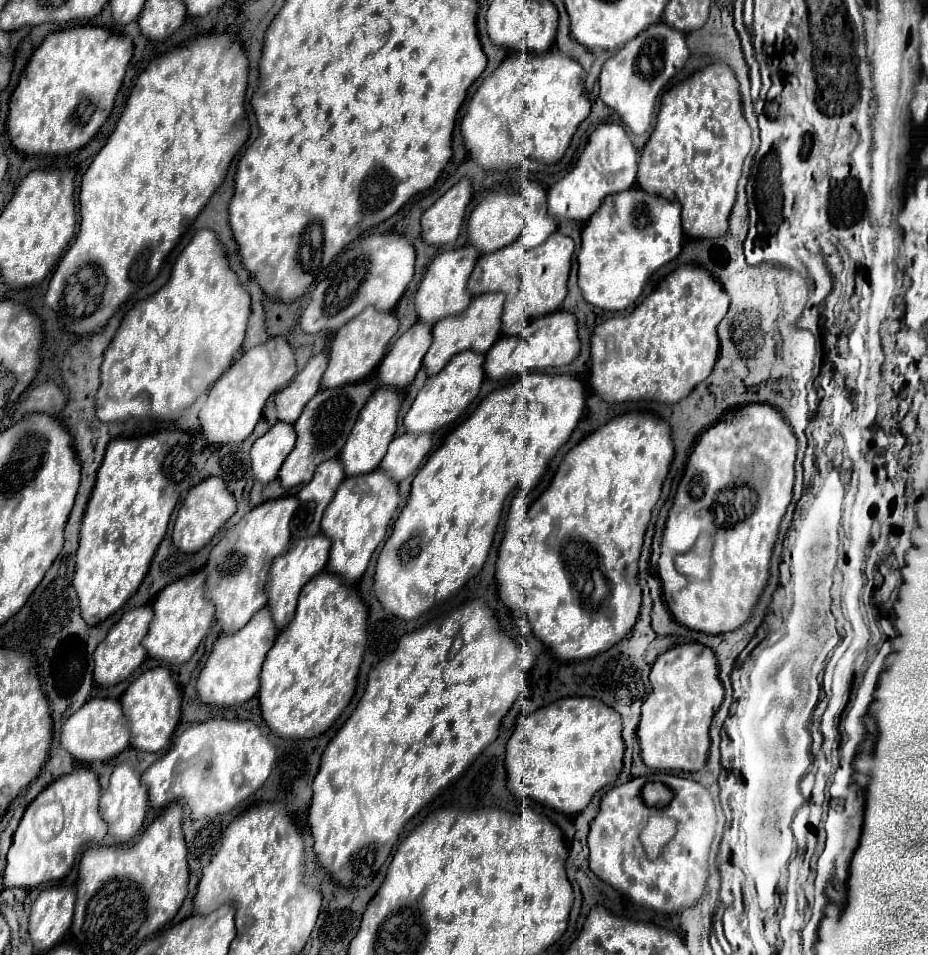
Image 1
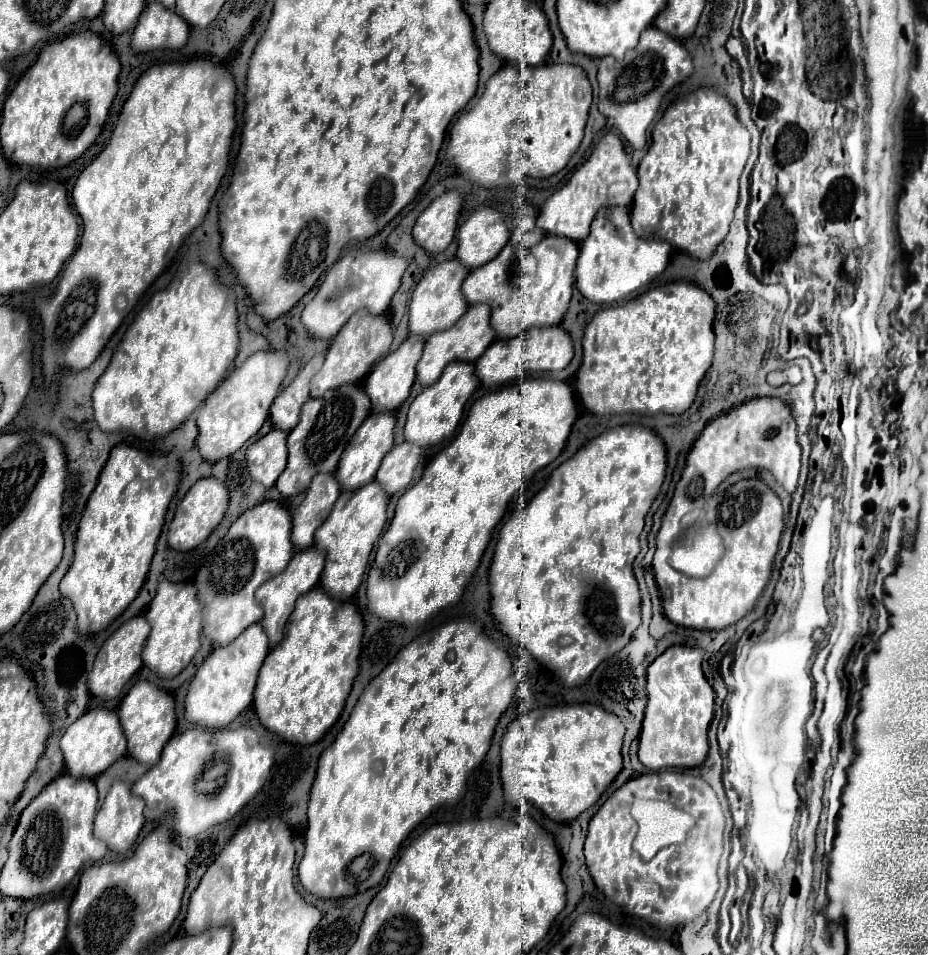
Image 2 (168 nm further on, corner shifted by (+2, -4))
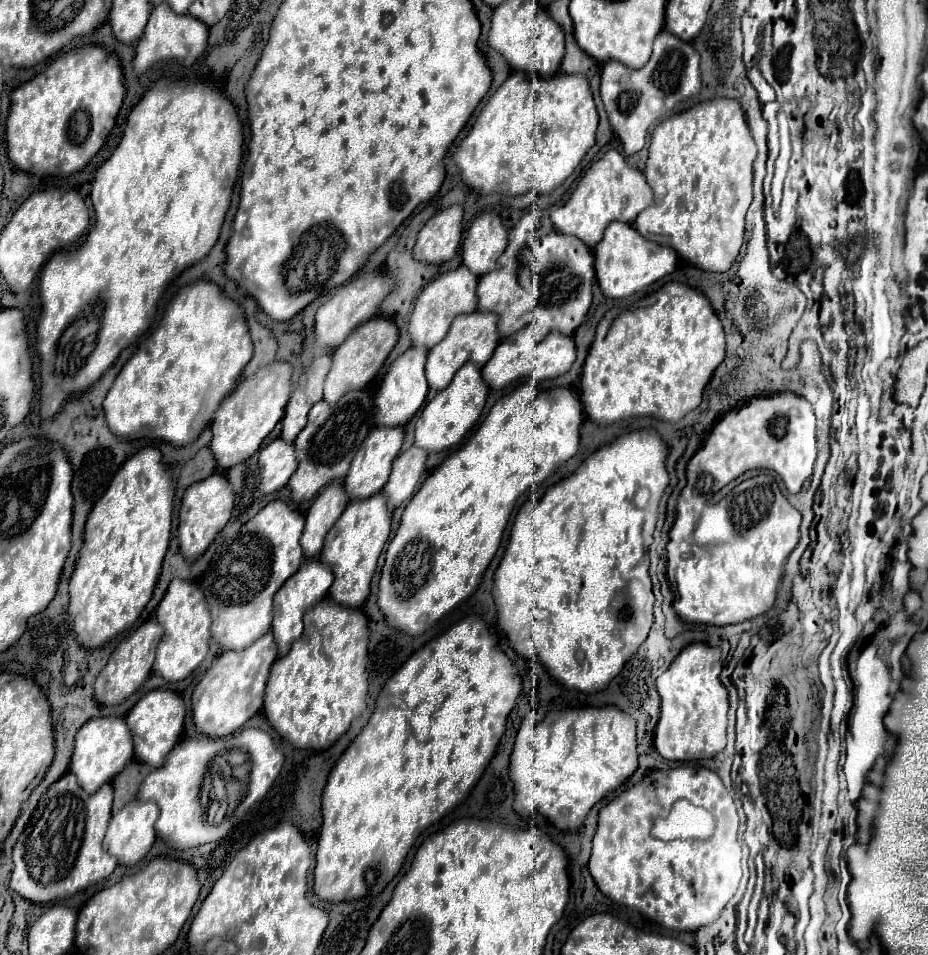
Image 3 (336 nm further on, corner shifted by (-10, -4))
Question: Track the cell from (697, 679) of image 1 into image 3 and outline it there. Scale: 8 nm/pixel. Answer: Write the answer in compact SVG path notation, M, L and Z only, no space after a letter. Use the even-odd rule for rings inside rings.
M696 642L686 646L674 658L670 668L656 680L662 706L654 734L654 748L664 760L708 760L726 748L728 690L718 680L722 664L720 648Z

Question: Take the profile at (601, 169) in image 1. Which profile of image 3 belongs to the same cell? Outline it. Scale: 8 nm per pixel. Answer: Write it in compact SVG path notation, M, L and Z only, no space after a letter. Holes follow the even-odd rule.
M608 150L598 162L594 162L584 178L578 182L570 200L556 208L550 214L554 228L562 234L570 234L580 238L586 246L594 248L606 230L606 226L614 220L618 222L634 222L636 216L652 202L652 188L648 186L644 174L632 168L618 150Z

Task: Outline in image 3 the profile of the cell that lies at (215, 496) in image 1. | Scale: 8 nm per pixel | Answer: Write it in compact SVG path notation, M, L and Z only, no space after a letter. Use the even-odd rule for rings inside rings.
M212 474L202 482L192 484L184 498L180 508L180 524L178 524L178 540L180 540L180 552L188 560L196 560L204 554L204 550L212 544L216 534L226 526L226 522L232 516L234 508L234 490L232 484L226 480L224 474Z

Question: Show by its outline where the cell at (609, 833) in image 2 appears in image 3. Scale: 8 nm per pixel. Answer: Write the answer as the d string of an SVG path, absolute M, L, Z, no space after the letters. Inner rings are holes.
M674 768L674 770L654 770L636 786L624 790L618 798L614 798L608 806L600 810L598 828L594 834L592 856L588 862L588 870L600 888L602 894L612 898L614 902L626 904L636 908L638 912L646 914L650 920L658 922L668 930L682 930L682 932L696 932L698 928L714 922L722 908L730 902L736 894L742 870L740 870L740 842L738 842L738 812L730 792L724 788L722 780L716 772L708 768ZM674 800L688 800L694 806L702 806L710 810L716 818L716 830L710 840L706 842L660 842L650 838L650 828L654 816L668 816L670 804Z

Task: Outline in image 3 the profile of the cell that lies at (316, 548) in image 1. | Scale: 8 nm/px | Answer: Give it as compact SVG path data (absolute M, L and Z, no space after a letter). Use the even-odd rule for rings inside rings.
M310 558L310 560L306 560L306 562L300 566L300 570L298 570L294 576L290 576L290 580L286 580L286 584L276 592L276 596L274 596L276 608L274 608L274 620L272 620L272 634L274 634L274 640L276 640L276 644L278 644L280 656L284 656L284 654L292 648L292 644L300 638L302 628L304 628L304 624L302 624L304 612L306 612L310 606L314 606L318 600L326 598L332 580L334 580L332 568L330 568L328 564L324 564L324 562L320 562L318 558Z

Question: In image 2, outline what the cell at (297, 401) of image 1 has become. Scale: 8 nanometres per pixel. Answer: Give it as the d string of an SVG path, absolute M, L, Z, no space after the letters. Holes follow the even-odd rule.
M322 354L314 356L290 382L290 386L286 386L280 392L280 396L274 400L270 408L270 418L274 428L282 432L290 432L298 424L300 408L310 398L310 380L322 368L322 362L324 362Z

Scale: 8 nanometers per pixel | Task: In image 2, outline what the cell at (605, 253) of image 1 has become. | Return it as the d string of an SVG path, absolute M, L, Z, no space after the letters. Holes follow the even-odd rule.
M602 208L592 222L590 236L580 244L580 256L576 266L578 290L596 304L612 304L624 300L634 290L642 288L656 276L660 276L670 260L672 246L664 240L638 238L630 226L628 208Z

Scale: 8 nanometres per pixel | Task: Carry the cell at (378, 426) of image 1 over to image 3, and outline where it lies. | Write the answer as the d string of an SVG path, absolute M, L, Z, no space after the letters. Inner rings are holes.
M380 426L380 428L374 428L368 432L368 436L362 442L362 448L356 452L356 456L350 464L350 470L346 474L346 480L344 480L344 488L350 496L350 500L372 496L374 492L380 492L384 488L384 484L390 476L390 466L402 448L402 440L404 440L404 430L400 426L394 426L394 428Z

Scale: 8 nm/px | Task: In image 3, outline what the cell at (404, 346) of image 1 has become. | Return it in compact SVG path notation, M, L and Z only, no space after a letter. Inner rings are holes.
M412 346L410 350L406 350L402 356L398 356L388 372L382 378L378 396L374 400L376 404L376 424L378 426L404 426L424 404L426 394L428 394L428 382L424 376L424 366L426 366L426 358L428 358L428 348L416 348Z

